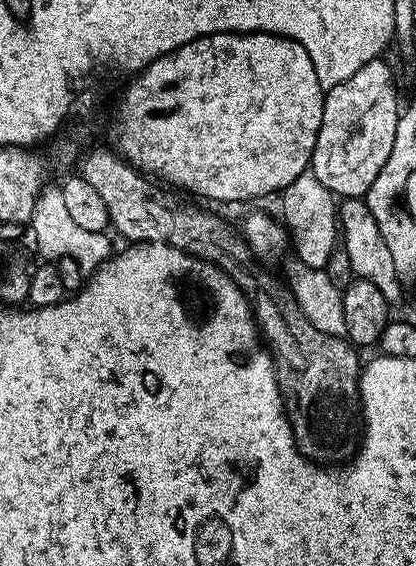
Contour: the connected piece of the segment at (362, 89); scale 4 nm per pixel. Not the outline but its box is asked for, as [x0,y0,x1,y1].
[309,61,398,199]

